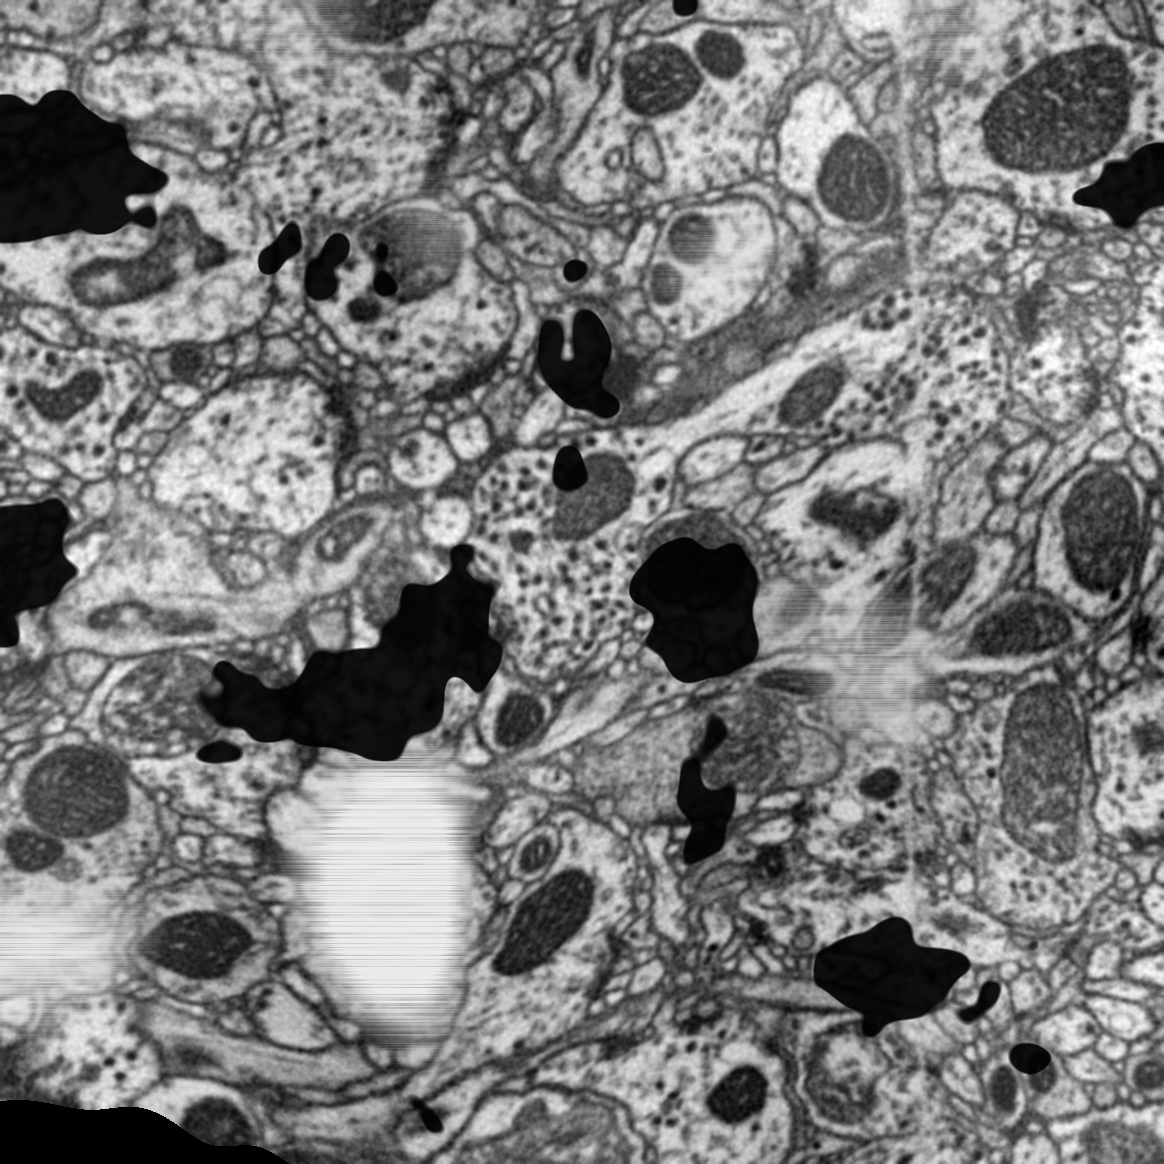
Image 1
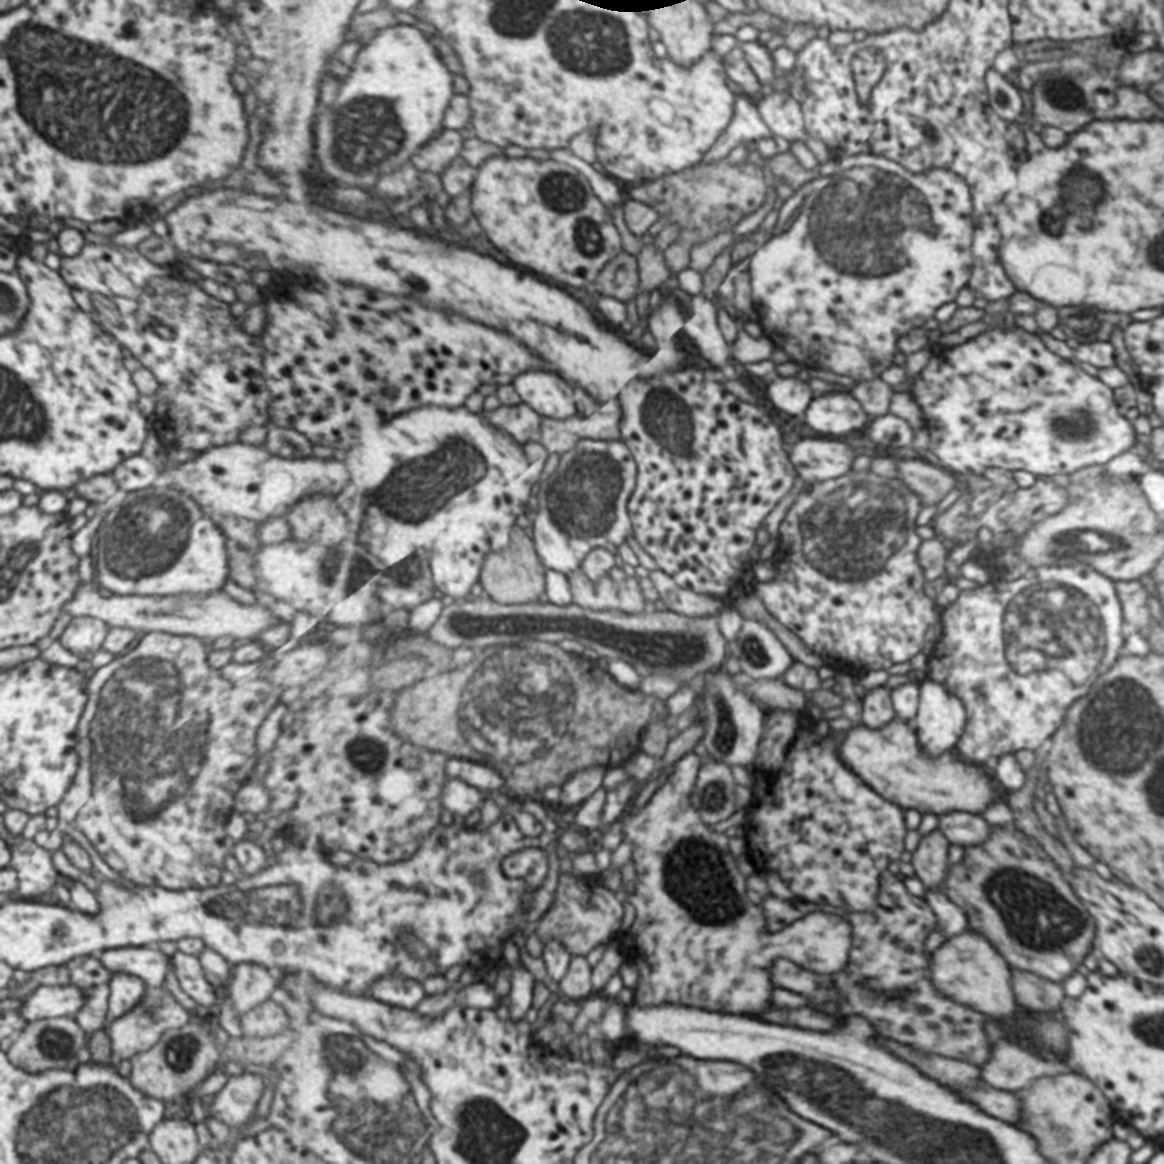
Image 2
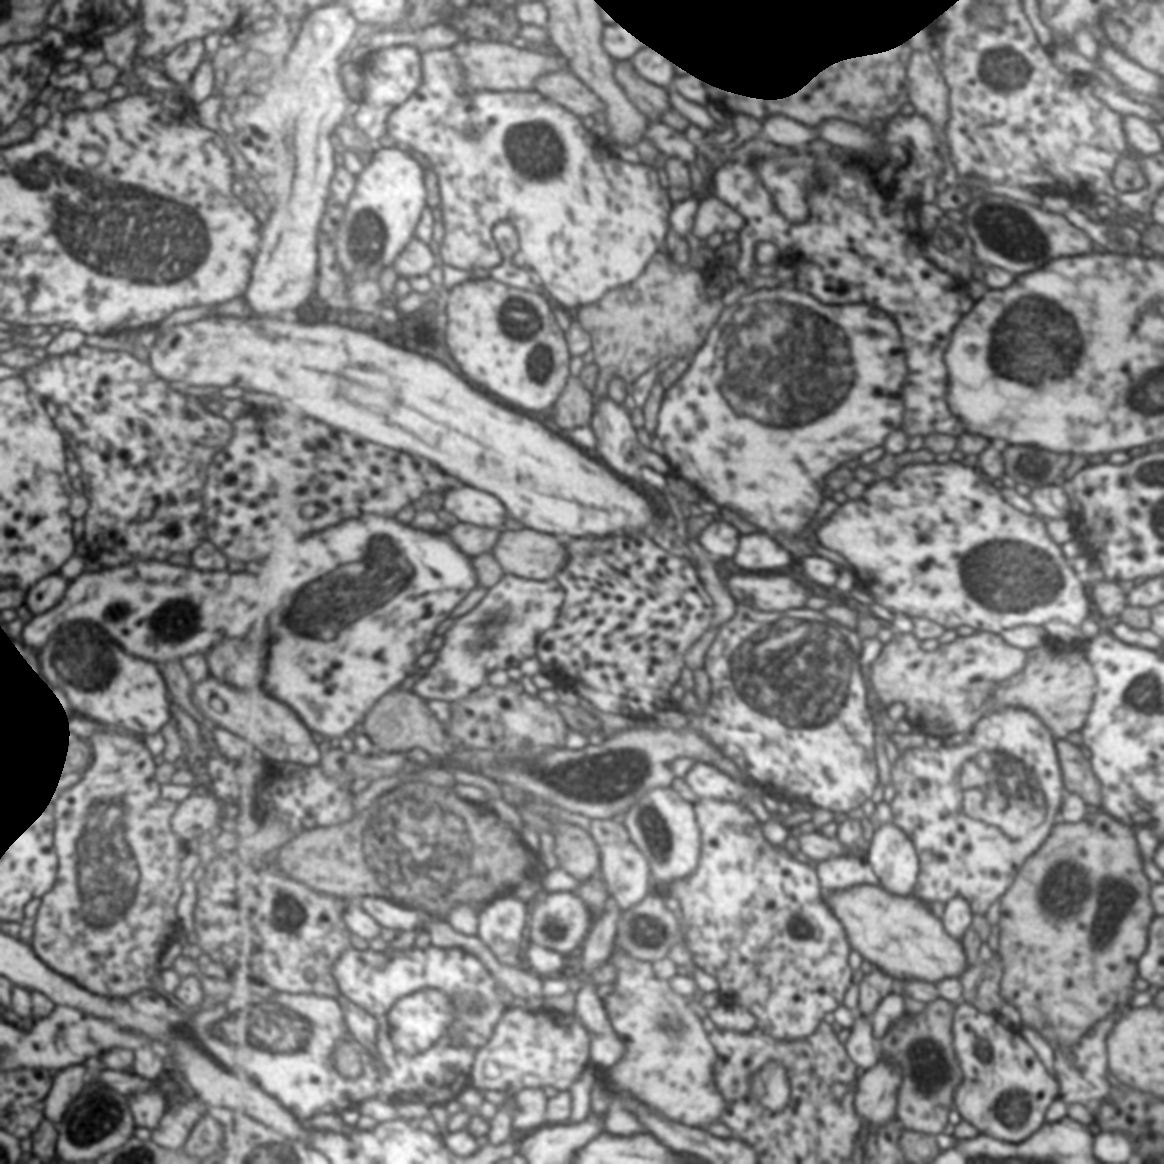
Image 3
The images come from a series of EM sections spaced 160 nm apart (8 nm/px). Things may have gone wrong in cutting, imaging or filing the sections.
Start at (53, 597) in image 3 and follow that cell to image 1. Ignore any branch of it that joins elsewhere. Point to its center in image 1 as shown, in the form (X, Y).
(1114, 447)

